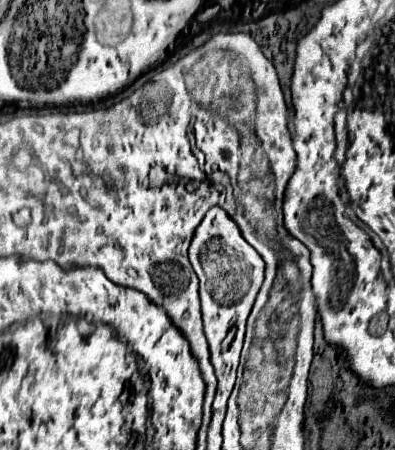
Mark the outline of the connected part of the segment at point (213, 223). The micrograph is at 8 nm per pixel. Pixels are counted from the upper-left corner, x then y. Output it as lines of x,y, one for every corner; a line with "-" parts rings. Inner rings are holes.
213,207
197,227
189,247
189,261
199,277
205,337
209,341
211,363
215,367
215,375
219,381
217,395
213,401
213,419
209,425
209,433
221,433
221,425
227,411
227,399
231,395
239,365
245,323
255,303
255,297
263,285
265,263
259,257
259,253
241,237
239,227
221,207

